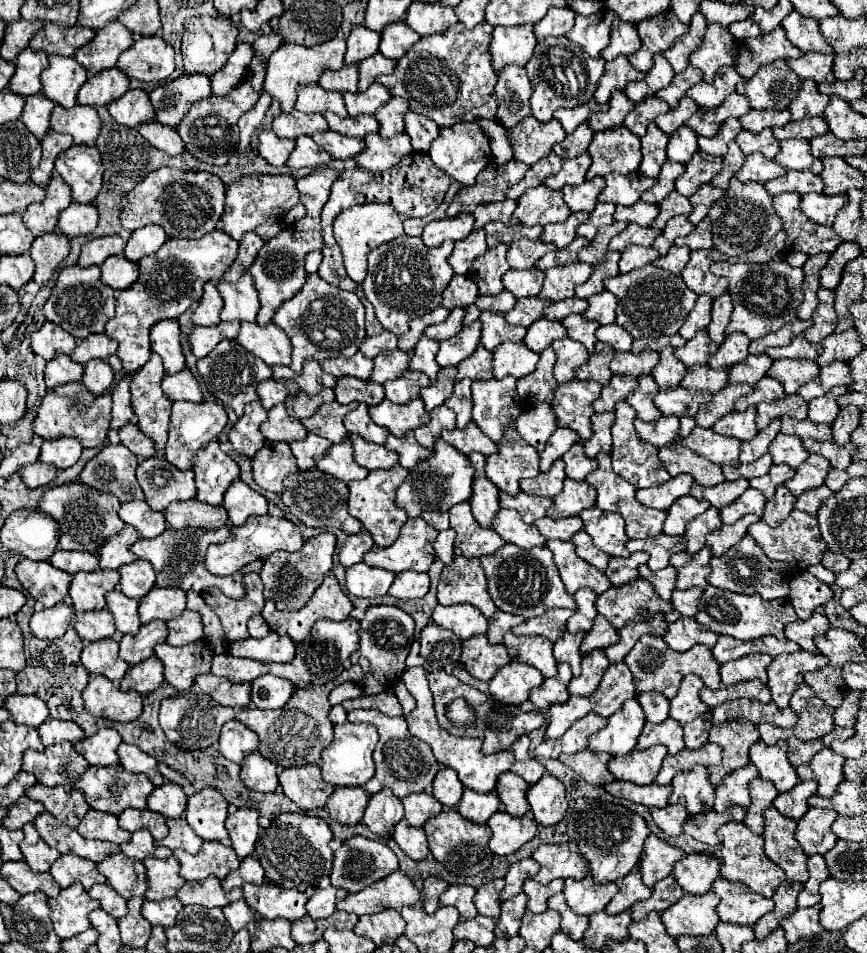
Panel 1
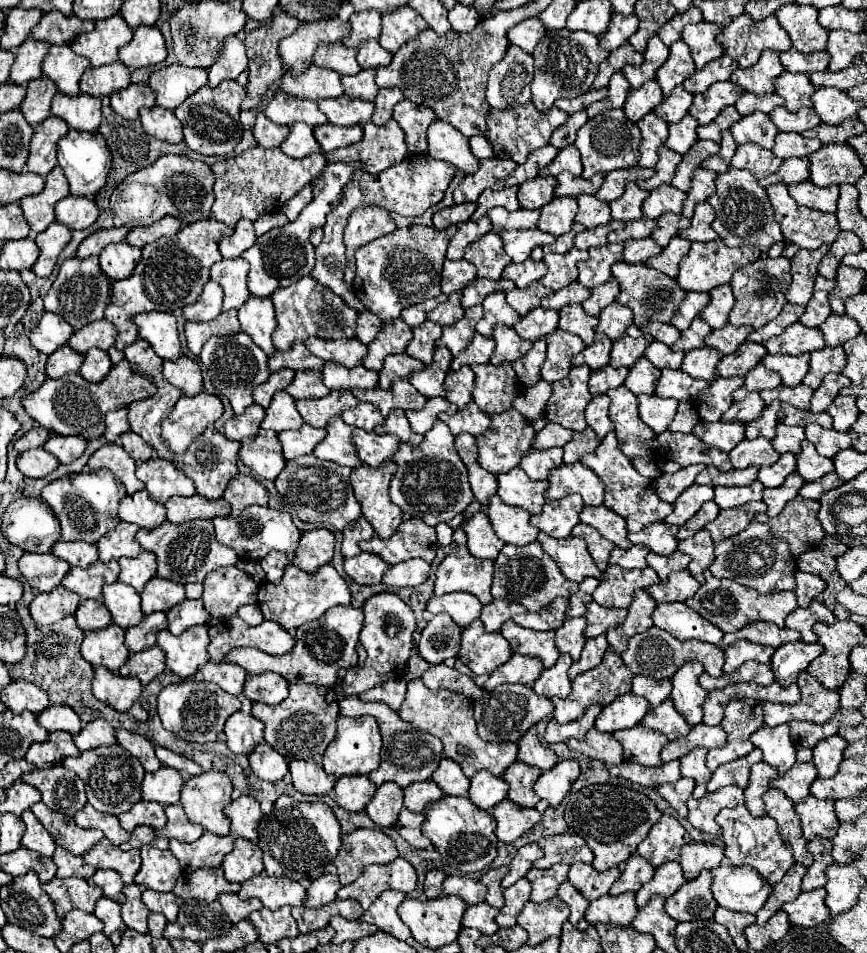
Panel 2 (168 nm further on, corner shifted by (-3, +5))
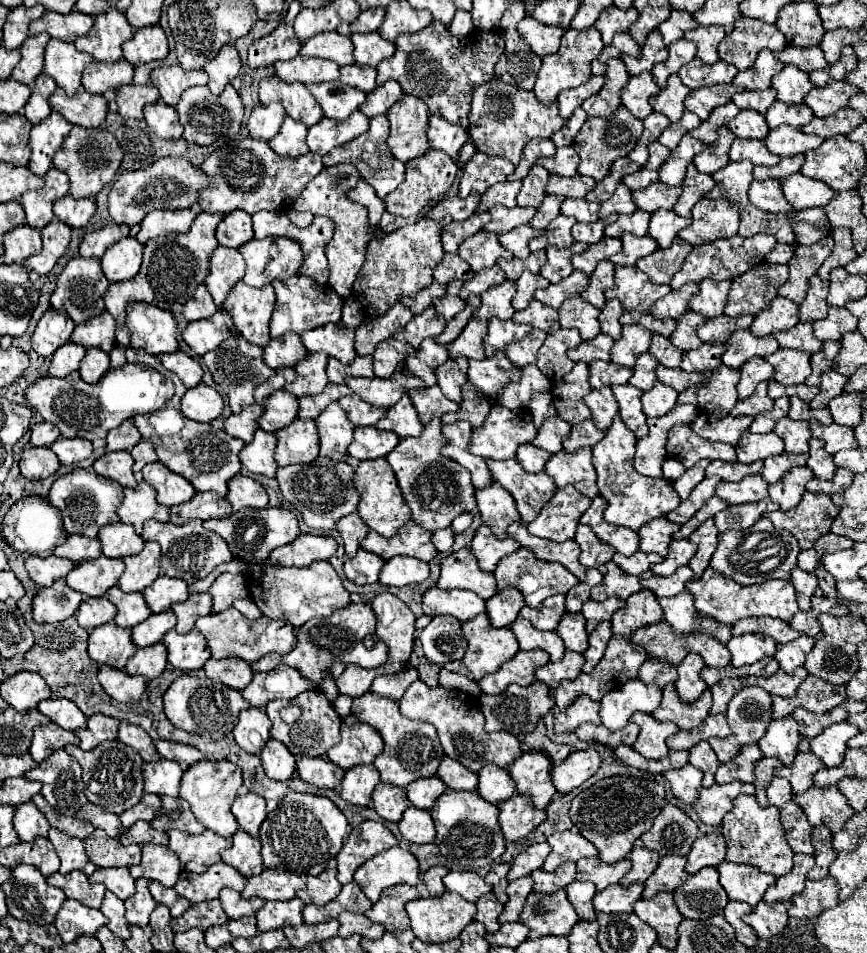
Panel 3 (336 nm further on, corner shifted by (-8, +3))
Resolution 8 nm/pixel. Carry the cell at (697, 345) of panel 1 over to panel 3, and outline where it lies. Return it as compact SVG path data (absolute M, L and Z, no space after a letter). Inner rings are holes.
M687 311L679 321L677 321L677 329L671 335L671 343L675 347L679 347L681 351L691 351L701 347L701 339L697 337L697 329L705 323L705 319L701 315L697 315L695 311Z

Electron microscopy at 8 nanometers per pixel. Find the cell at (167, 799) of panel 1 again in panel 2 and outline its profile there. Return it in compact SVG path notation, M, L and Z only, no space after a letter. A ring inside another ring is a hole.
M160 767L156 773L146 773L142 781L142 799L170 805L180 801L184 779L176 769Z

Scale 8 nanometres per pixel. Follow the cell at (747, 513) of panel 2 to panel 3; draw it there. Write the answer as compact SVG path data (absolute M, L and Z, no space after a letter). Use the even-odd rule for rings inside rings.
M765 501L743 503L743 505L729 505L729 507L723 509L721 513L717 513L713 519L715 519L715 525L717 525L719 533L729 531L729 529L745 531L745 529L749 529L765 511L767 511Z

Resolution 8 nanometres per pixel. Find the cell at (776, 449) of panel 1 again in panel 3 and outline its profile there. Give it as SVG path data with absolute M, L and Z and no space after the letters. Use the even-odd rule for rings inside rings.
M783 417L775 425L775 433L785 441L785 451L787 453L807 453L809 445L807 441L811 439L809 433L809 423L807 421L793 421L789 417Z

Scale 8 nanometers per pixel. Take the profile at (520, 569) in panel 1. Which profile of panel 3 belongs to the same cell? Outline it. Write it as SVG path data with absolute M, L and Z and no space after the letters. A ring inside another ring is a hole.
M521 547L513 555L507 555L497 565L495 579L497 579L497 589L505 589L505 587L519 589L523 593L523 597L525 597L527 607L537 607L543 599L547 599L551 595L557 595L557 593L567 595L579 583L579 579L571 571L567 571L561 563L549 563L549 561L537 559L533 555L533 551L531 549L525 549L525 547Z

